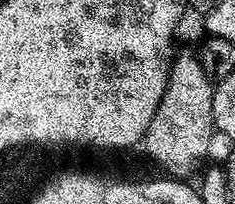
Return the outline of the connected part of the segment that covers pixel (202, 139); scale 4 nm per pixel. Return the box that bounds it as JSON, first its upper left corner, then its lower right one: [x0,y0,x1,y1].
[143,54,215,177]

